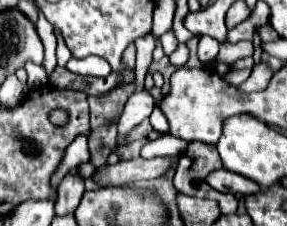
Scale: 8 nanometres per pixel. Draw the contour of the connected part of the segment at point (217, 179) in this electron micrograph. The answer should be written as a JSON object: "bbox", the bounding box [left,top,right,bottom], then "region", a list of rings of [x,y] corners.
{"bbox":[206,168,260,194],"region":[[[226,168],[214,170],[206,176],[206,182],[218,190],[218,192],[232,192],[232,194],[256,194],[260,190],[260,186],[256,182],[252,182],[250,178],[244,178],[236,172],[230,172]]]}

